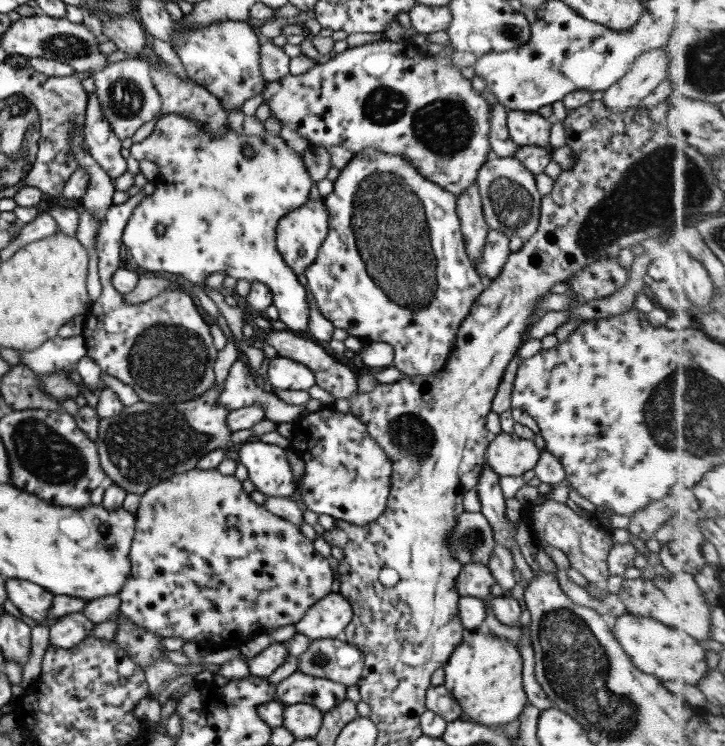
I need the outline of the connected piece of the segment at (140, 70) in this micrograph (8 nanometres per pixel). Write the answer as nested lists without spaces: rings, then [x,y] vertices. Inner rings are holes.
[[[129,58],[107,64],[105,68],[94,71],[91,75],[101,112],[109,123],[111,132],[121,141],[131,135],[145,122],[153,120],[159,114],[160,96],[151,82],[149,66],[140,58]]]

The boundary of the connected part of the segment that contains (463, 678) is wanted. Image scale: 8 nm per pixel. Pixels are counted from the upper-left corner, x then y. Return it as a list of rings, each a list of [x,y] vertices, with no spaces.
[[[459,597],[457,612],[462,628],[470,632],[467,641],[461,641],[453,648],[447,663],[441,668],[444,673],[443,687],[453,696],[466,720],[485,727],[495,728],[517,720],[527,704],[522,687],[521,656],[515,644],[491,634],[482,634],[475,628],[485,618],[481,599]]]

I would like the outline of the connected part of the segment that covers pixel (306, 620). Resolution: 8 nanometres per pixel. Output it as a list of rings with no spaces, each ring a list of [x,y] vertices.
[[[329,593],[311,604],[297,623],[292,624],[299,634],[309,640],[339,638],[351,621],[350,604],[339,593]]]

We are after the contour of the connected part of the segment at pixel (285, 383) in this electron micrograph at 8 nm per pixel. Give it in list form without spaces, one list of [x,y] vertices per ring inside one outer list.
[[[275,356],[267,363],[267,386],[273,390],[305,390],[315,384],[313,374],[302,364]]]

